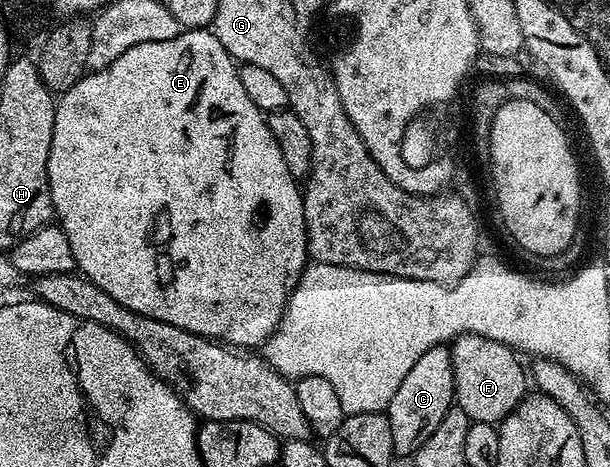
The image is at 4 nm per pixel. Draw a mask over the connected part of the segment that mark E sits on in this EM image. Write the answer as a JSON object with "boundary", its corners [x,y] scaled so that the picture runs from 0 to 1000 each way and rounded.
{"boundary":[[[297,71],[279,79],[279,88],[239,88],[233,96],[220,96],[220,105],[207,105],[207,113],[200,113],[200,122],[193,122],[193,131],[174,139],[174,148],[144,152],[121,184],[103,197],[97,206],[89,242],[89,293],[82,293],[79,385],[82,388],[89,469],[108,499],[108,516],[115,516],[115,533],[121,542],[125,580],[130,587],[154,602],[154,610],[161,610],[161,619],[167,619],[167,627],[180,627],[180,636],[187,636],[187,645],[193,645],[193,653],[207,653],[207,662],[220,662],[220,670],[238,675],[248,683],[264,683],[292,704],[310,709],[320,717],[333,717],[338,726],[359,730],[362,737],[379,739],[387,747],[407,747],[400,743],[420,741],[425,745],[439,732],[441,722],[452,711],[459,681],[466,677],[474,632],[485,617],[485,604],[495,593],[500,572],[508,561],[502,465],[498,463],[498,411],[493,394],[475,370],[475,362],[469,353],[469,336],[462,336],[462,319],[456,319],[456,302],[449,302],[449,285],[443,285],[443,268],[434,240],[426,238],[423,225],[416,225],[416,216],[410,216],[403,191],[397,191],[393,146],[387,128],[362,92],[354,88],[352,75],[346,71]]]}

